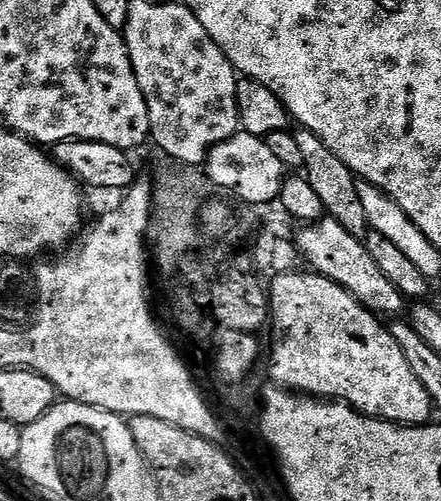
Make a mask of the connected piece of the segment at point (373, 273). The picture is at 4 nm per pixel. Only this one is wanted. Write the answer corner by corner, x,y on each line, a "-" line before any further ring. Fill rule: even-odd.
322,216
319,221
310,222
298,230
301,231
295,236
295,243
301,251
302,259
308,264
310,262
313,265
310,267
316,273
330,278
332,282
338,282
366,310
371,310
378,316
397,316
401,309
406,309
406,299
395,288
395,284
391,284
391,280
387,280
383,272
379,272
379,264
371,260
371,252
367,252
364,241
351,236
351,232
343,228
343,224
339,224
334,218

